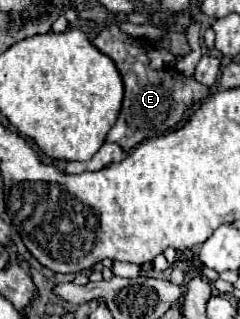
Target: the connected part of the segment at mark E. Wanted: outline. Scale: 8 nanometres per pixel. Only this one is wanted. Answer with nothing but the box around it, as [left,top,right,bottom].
[93,22,209,152]

